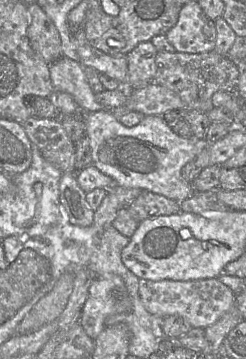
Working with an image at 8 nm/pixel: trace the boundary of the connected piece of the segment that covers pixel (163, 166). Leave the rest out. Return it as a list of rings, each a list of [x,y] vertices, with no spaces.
[[[101,110],[86,114],[85,132],[89,138],[92,151],[92,164],[103,174],[111,177],[115,185],[138,188],[181,203],[193,193],[192,183],[182,178],[181,172],[185,165],[191,162],[201,149],[201,142],[194,138],[183,138],[175,134],[162,116],[144,116],[139,124],[133,127],[124,126],[118,115],[110,110]]]

